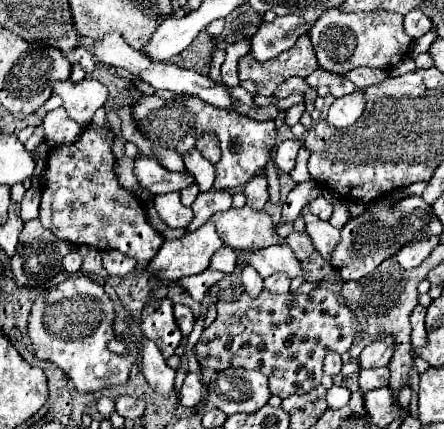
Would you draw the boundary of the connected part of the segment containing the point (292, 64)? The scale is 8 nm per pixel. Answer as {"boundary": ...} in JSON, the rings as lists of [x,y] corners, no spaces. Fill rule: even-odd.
{"boundary":[[[302,34],[288,52],[282,52],[278,58],[272,58],[268,62],[256,62],[252,54],[246,54],[244,58],[238,60],[240,80],[254,82],[262,96],[272,96],[274,90],[286,78],[290,76],[306,78],[316,68],[318,62],[308,34]]]}

